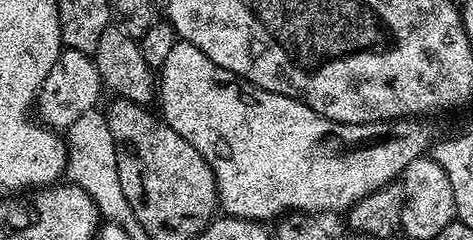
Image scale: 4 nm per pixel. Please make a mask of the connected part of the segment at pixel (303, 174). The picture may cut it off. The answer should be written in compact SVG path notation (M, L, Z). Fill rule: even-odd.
M178 41L173 46L167 61L163 61L163 65L159 69L159 103L160 99L159 114L161 118L167 125L171 125L171 129L175 129L175 133L179 133L179 137L183 137L183 141L191 141L191 145L195 145L195 149L199 149L199 153L207 161L207 165L211 165L211 173L215 177L215 185L217 186L217 202L220 210L226 216L237 221L240 221L240 219L270 219L270 221L273 221L290 213L348 212L349 208L355 206L360 199L367 197L367 193L375 193L375 189L385 187L404 175L407 165L411 165L411 161L422 158L435 143L433 129L427 124L430 122L417 117L386 119L368 123L336 123L331 121L327 117L315 113L315 109L311 109L299 99L292 99L279 93L271 93L267 89L259 89L254 83L248 83L235 73L215 65L215 61L211 61L207 57L207 53L195 49L195 45L184 41Z

